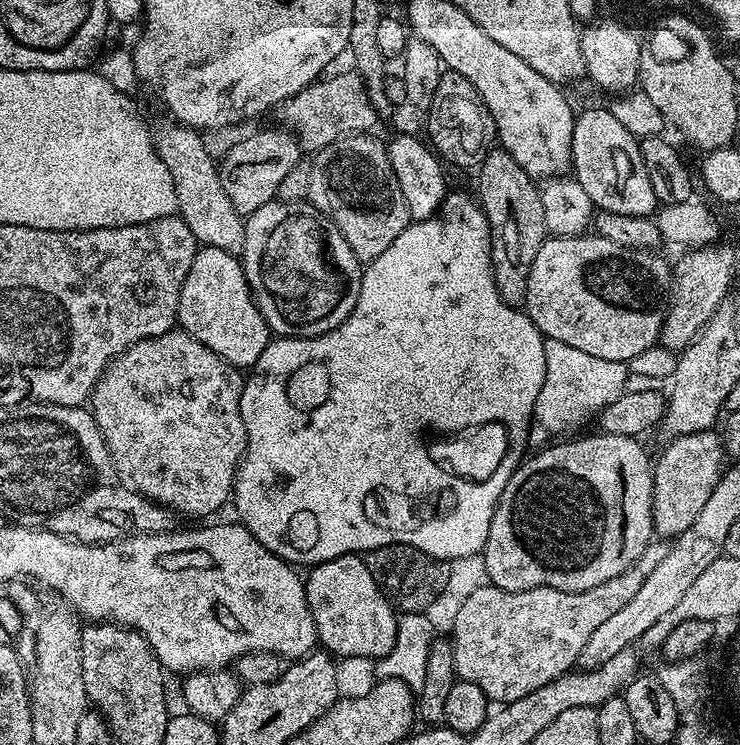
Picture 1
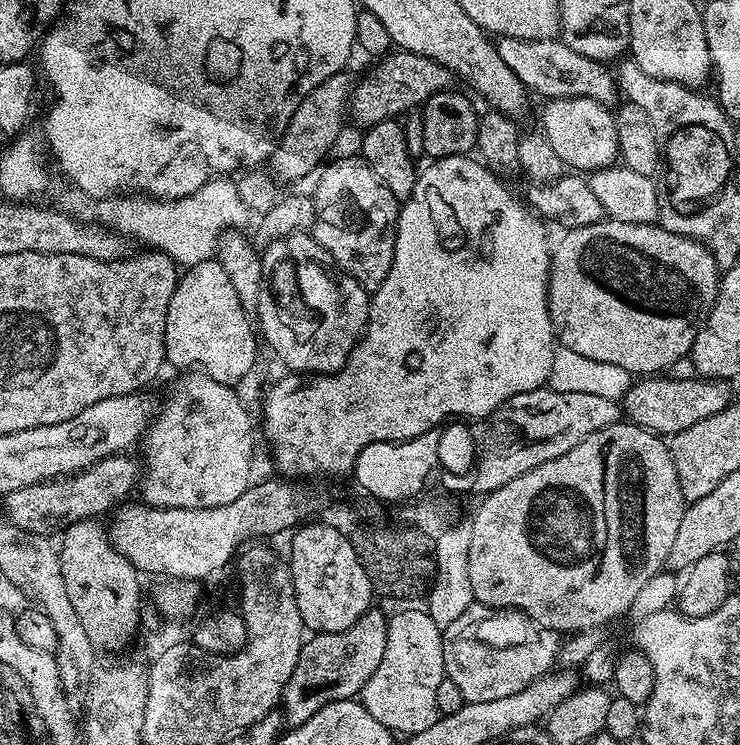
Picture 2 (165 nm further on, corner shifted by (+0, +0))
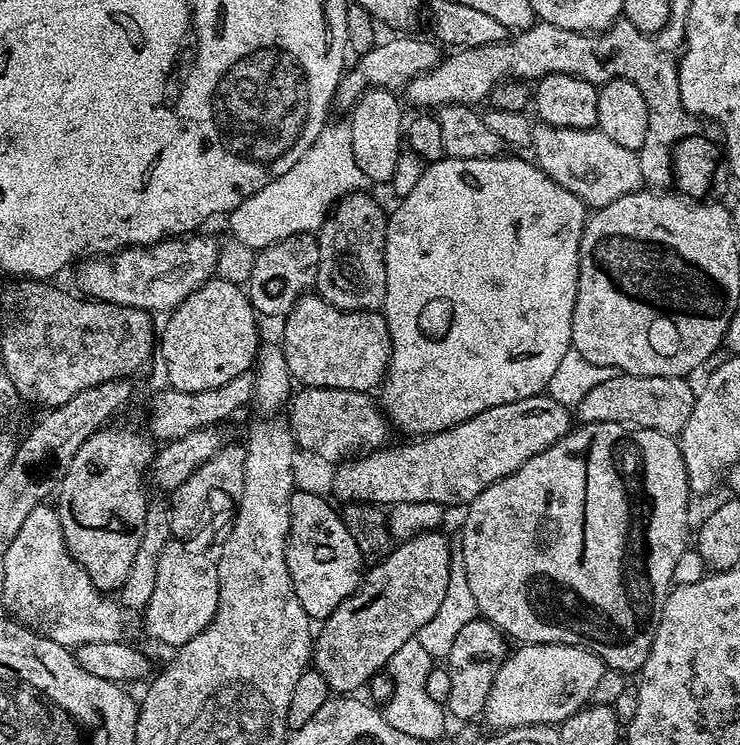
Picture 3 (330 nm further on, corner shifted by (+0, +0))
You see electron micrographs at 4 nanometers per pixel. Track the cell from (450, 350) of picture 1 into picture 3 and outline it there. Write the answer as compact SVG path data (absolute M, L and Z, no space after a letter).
M501 154L491 156L489 160L429 163L422 178L418 178L418 186L414 186L414 190L399 201L400 205L393 212L391 209L384 251L386 298L382 311L390 330L392 357L378 392L378 403L393 429L401 428L404 432L413 432L413 437L423 438L433 432L445 432L447 428L466 422L466 418L474 418L474 414L482 414L482 410L539 396L547 389L554 369L572 348L574 302L578 298L578 254L584 233L586 206L570 194L570 190L558 186L558 182L536 167L531 159L519 160L516 156L519 155Z

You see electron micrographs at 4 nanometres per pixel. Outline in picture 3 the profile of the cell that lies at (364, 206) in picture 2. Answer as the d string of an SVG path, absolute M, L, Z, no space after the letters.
M367 191L340 198L319 228L320 261L315 291L344 312L374 312L386 298L386 208Z

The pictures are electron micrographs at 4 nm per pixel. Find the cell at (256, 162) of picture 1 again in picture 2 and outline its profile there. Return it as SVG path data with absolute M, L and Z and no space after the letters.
M347 71L334 74L326 78L326 82L314 86L314 90L310 90L310 94L302 98L298 110L294 110L290 118L278 147L272 152L270 172L277 181L300 180L308 175L311 177L329 159L328 151L335 146L336 139L344 128L344 116L346 120L350 97L354 91L354 80L348 75Z

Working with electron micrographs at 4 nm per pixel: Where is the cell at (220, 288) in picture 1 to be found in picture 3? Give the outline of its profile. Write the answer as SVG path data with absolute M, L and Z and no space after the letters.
M213 278L207 280L194 294L190 294L177 308L167 313L164 329L158 332L158 356L164 359L164 368L168 371L167 383L183 392L198 390L214 390L218 386L226 386L243 372L255 365L256 352L260 349L262 337L256 325L258 313L252 309L247 291L239 288L236 280Z

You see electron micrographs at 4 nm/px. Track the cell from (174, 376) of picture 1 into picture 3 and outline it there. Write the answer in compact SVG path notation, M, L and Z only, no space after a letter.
M237 442L225 443L220 447L182 486L178 486L170 496L170 526L173 537L196 538L208 534L215 524L227 525L236 515L244 489L244 445Z

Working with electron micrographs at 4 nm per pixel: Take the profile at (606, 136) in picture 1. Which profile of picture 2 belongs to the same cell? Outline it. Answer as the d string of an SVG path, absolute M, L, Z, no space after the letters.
M554 98L545 105L539 127L565 166L580 174L591 174L617 163L620 147L616 117L609 105L594 102L594 98Z

